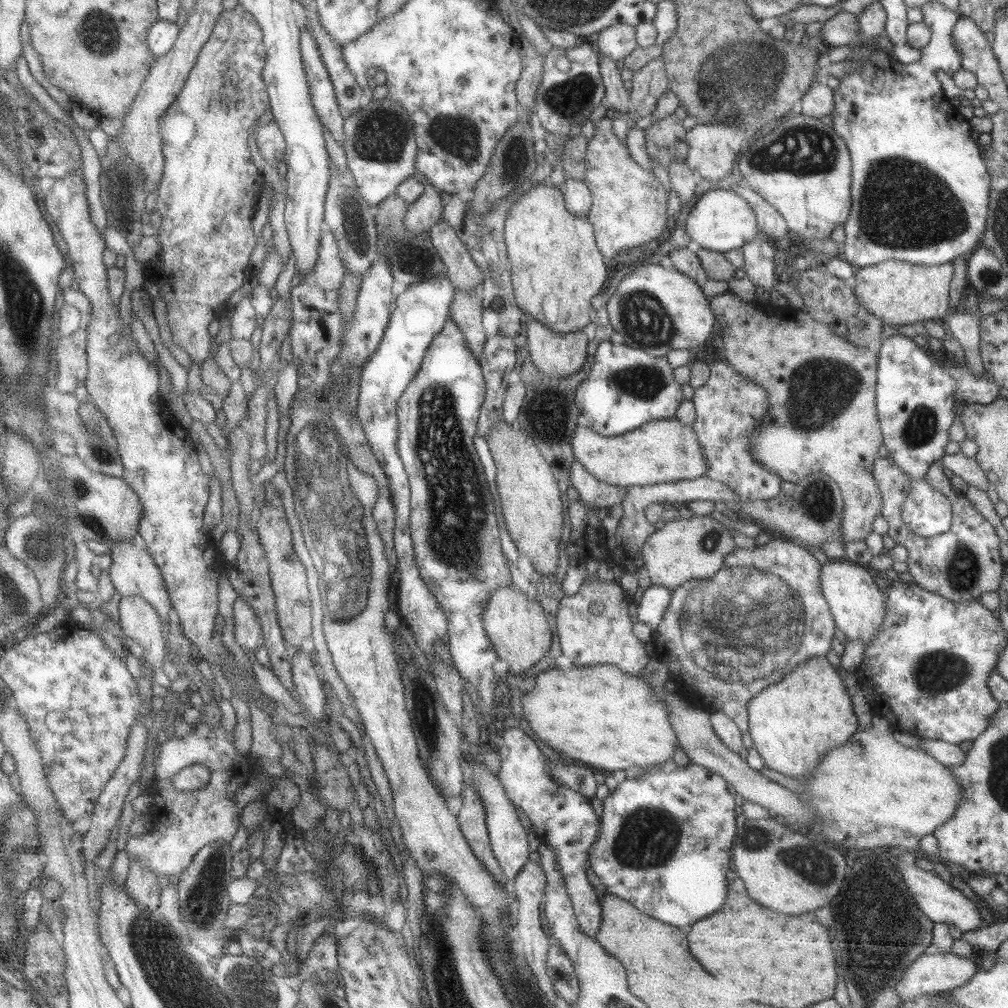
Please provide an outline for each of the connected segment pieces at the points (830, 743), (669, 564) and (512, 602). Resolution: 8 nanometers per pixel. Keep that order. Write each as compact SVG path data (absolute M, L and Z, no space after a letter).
M822 656L798 664L781 680L754 694L746 704L752 747L764 766L783 776L804 781L825 752L845 744L858 731L851 699L841 677Z
M692 515L687 520L676 518L653 531L641 545L640 560L650 584L673 590L692 579L713 576L723 557L735 547L729 529L708 515Z
M499 587L487 601L482 614L483 624L499 658L508 663L515 674L525 674L533 665L550 653L554 632L551 630L543 605L519 588Z

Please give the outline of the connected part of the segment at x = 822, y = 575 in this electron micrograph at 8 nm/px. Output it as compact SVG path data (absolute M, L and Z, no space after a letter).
M845 558L829 559L820 566L818 579L834 626L839 628L848 640L861 640L865 646L876 635L883 620L886 599L885 593L879 591L874 578L867 572L867 567L847 561Z

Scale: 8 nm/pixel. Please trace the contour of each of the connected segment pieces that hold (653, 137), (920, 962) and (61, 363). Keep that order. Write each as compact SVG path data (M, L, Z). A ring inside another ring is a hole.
M673 113L651 122L644 130L644 138L649 158L655 158L665 168L671 161L683 161L688 155L686 128Z
M925 952L919 955L911 964L907 965L903 976L894 984L893 990L899 997L899 1003L913 1001L923 997L923 995L937 995L947 993L953 988L959 988L959 985L965 984L977 971L977 962L979 957L960 957L958 955L947 953Z
M83 324L77 333L59 338L54 356L57 364L56 389L60 391L75 395L81 384L87 381L90 370L87 329L88 325Z

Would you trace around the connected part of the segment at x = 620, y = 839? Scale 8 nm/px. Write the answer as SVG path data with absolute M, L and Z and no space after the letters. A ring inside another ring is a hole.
M689 761L685 766L665 766L664 771L645 771L641 778L627 778L617 784L617 788L611 791L602 800L602 813L598 824L598 836L595 837L590 848L591 870L599 877L605 886L605 892L614 894L623 900L629 901L639 912L648 914L655 920L660 920L671 926L689 926L695 920L701 920L705 916L711 916L721 908L728 889L728 880L725 877L729 870L729 852L736 833L735 827L735 796L727 791L726 781L708 768L703 768Z

